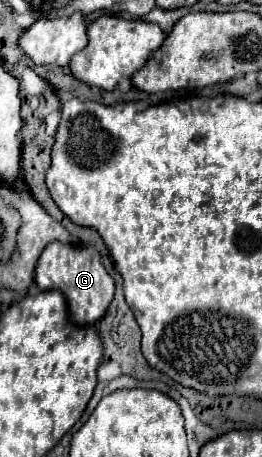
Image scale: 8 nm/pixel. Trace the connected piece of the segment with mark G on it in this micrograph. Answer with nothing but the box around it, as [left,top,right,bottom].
[34,242,114,326]

